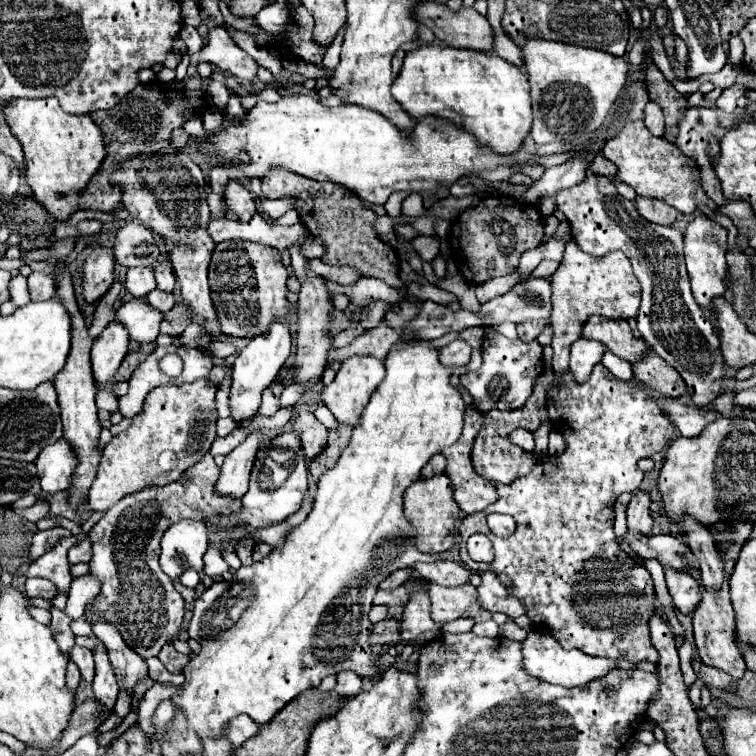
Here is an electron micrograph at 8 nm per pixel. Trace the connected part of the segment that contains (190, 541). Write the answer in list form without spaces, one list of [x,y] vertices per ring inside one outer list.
[[[184,519],[173,524],[161,540],[161,568],[169,578],[179,578],[187,568],[201,570],[207,550],[207,526],[201,521]]]

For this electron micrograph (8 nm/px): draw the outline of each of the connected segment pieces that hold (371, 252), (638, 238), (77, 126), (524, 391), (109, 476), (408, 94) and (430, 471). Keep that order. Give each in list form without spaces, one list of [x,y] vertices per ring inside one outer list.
[[[273,168],[267,172],[267,176],[261,180],[261,188],[265,192],[267,198],[271,200],[277,200],[277,198],[293,198],[295,204],[293,208],[299,212],[299,220],[301,224],[307,226],[307,230],[321,238],[323,244],[325,244],[325,252],[321,256],[321,260],[329,266],[351,266],[355,268],[361,276],[369,276],[369,278],[379,278],[383,280],[387,286],[393,286],[393,288],[405,288],[405,284],[401,282],[399,278],[399,258],[395,256],[395,252],[391,250],[391,246],[383,244],[379,240],[379,236],[375,234],[373,230],[373,224],[377,220],[377,214],[367,208],[363,204],[363,200],[359,200],[353,192],[343,192],[347,188],[343,188],[341,184],[335,184],[335,182],[315,182],[315,180],[307,180],[299,174],[293,174],[293,172],[287,172],[287,170],[281,170],[281,168]]]
[[[589,174],[583,182],[557,192],[557,208],[567,216],[571,238],[583,252],[603,258],[613,250],[621,250],[631,260],[635,276],[643,288],[641,314],[637,318],[637,328],[643,340],[657,356],[681,374],[695,406],[707,408],[717,398],[715,380],[723,380],[727,364],[721,354],[715,326],[691,292],[683,260],[683,232],[675,226],[647,222],[639,216],[635,204],[617,192],[611,178],[595,174]]]
[[[55,98],[11,100],[5,108],[5,116],[13,136],[23,146],[25,176],[35,198],[55,216],[55,220],[69,220],[71,214],[79,210],[81,192],[107,156],[101,130],[89,116],[67,114]]]
[[[487,332],[485,338],[483,338],[483,366],[475,374],[463,374],[461,376],[461,384],[469,390],[469,394],[473,396],[475,406],[483,414],[489,412],[491,408],[497,408],[497,410],[517,410],[531,396],[533,382],[535,382],[535,378],[541,372],[543,372],[543,348],[541,348],[541,344],[537,340],[527,344],[527,342],[521,342],[521,340],[517,340],[517,342],[509,340],[503,334],[499,334],[499,332]]]
[[[211,380],[191,384],[165,384],[155,388],[143,410],[131,420],[131,426],[115,436],[103,450],[97,476],[89,488],[87,500],[95,512],[105,512],[121,498],[143,488],[163,486],[181,478],[185,468],[195,466],[215,440],[217,386]]]
[[[433,44],[409,52],[391,86],[391,94],[413,120],[423,120],[423,116],[449,120],[473,134],[479,146],[501,156],[515,154],[521,148],[533,122],[525,72],[499,56],[475,50]]]
[[[437,454],[435,460],[431,460],[425,468],[423,468],[423,478],[431,478],[431,476],[437,476],[437,474],[443,474],[445,472],[445,456],[443,454]]]

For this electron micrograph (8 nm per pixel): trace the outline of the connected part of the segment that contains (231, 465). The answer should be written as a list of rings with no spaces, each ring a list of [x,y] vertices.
[[[251,432],[247,440],[237,446],[233,452],[225,456],[225,462],[221,466],[221,476],[217,480],[215,494],[241,498],[249,488],[249,474],[255,460],[255,454],[261,446],[261,432]]]

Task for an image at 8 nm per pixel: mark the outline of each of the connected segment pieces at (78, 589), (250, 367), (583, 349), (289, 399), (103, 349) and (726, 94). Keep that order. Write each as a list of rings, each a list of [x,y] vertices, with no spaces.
[[[91,574],[74,579],[71,583],[65,613],[77,620],[84,614],[87,603],[96,597],[100,590],[99,580]]]
[[[283,322],[271,324],[267,334],[261,334],[249,340],[249,344],[239,352],[233,366],[233,384],[229,392],[229,408],[235,424],[243,424],[245,420],[251,420],[253,416],[257,416],[257,410],[261,406],[261,392],[277,378],[289,354],[291,354],[291,334],[287,324]]]
[[[579,338],[571,346],[571,372],[575,374],[577,382],[583,382],[589,378],[595,364],[601,362],[601,356],[607,348],[597,340]]]
[[[289,385],[285,387],[283,390],[279,402],[280,402],[280,407],[285,408],[289,406],[290,404],[296,404],[301,397],[301,394],[303,393],[304,390],[306,390],[307,387],[303,385]]]
[[[109,322],[103,334],[93,342],[91,348],[93,376],[105,390],[111,390],[115,386],[111,380],[115,370],[121,366],[123,358],[129,352],[127,346],[129,346],[127,330],[115,322]]]
[[[735,84],[735,86],[727,88],[727,90],[723,90],[723,94],[717,98],[715,106],[717,106],[719,110],[723,110],[723,112],[733,112],[733,110],[737,108],[737,98],[745,96],[745,92],[747,92],[747,88]]]

